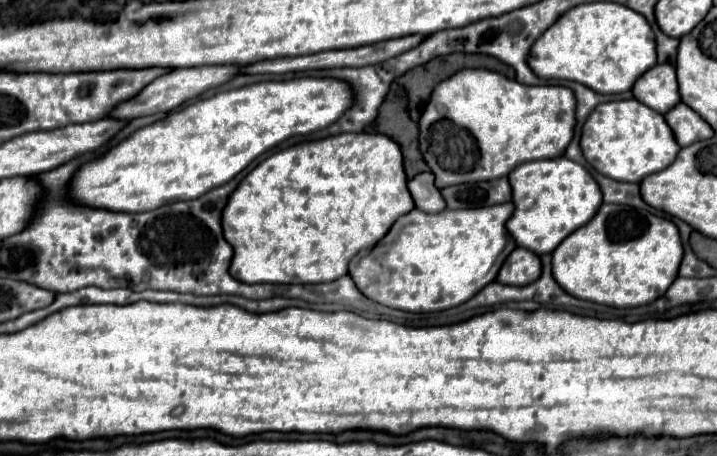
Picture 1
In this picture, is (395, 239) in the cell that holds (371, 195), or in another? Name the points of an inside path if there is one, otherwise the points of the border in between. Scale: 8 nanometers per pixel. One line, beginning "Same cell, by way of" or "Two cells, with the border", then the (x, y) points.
Two cells, with the border (348, 274), (350, 262), (360, 252), (371, 250), (385, 237), (389, 229), (391, 229), (391, 225), (399, 217), (415, 208)

